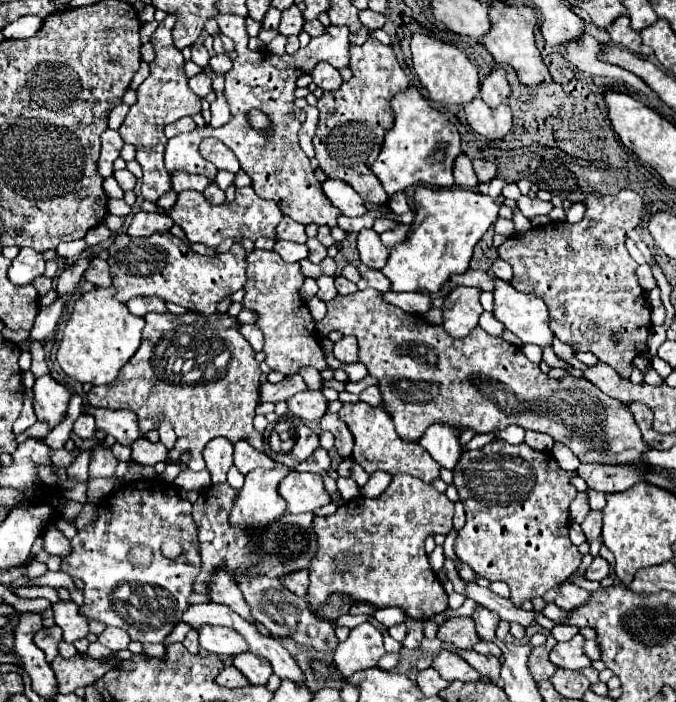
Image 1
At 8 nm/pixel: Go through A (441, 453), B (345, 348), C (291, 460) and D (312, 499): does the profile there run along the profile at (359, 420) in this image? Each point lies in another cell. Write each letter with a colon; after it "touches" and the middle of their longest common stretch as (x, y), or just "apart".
A: touches (429, 454)
B: apart
C: apart
D: apart

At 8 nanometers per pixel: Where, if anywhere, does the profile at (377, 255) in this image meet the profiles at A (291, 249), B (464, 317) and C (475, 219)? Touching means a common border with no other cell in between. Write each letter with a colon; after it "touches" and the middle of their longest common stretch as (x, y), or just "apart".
A: apart
B: apart
C: touches (386, 261)

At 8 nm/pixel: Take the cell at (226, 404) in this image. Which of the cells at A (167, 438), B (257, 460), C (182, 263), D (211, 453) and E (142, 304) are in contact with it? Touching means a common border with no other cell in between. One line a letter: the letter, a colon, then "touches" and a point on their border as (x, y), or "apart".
A: touches (173, 431)
B: touches (249, 443)
C: touches (202, 313)
D: touches (209, 442)
E: touches (156, 312)

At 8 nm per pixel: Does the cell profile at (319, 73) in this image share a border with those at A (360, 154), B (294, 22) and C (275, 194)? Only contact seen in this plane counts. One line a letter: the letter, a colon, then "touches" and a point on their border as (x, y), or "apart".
A: touches (334, 89)
B: apart
C: touches (327, 63)

